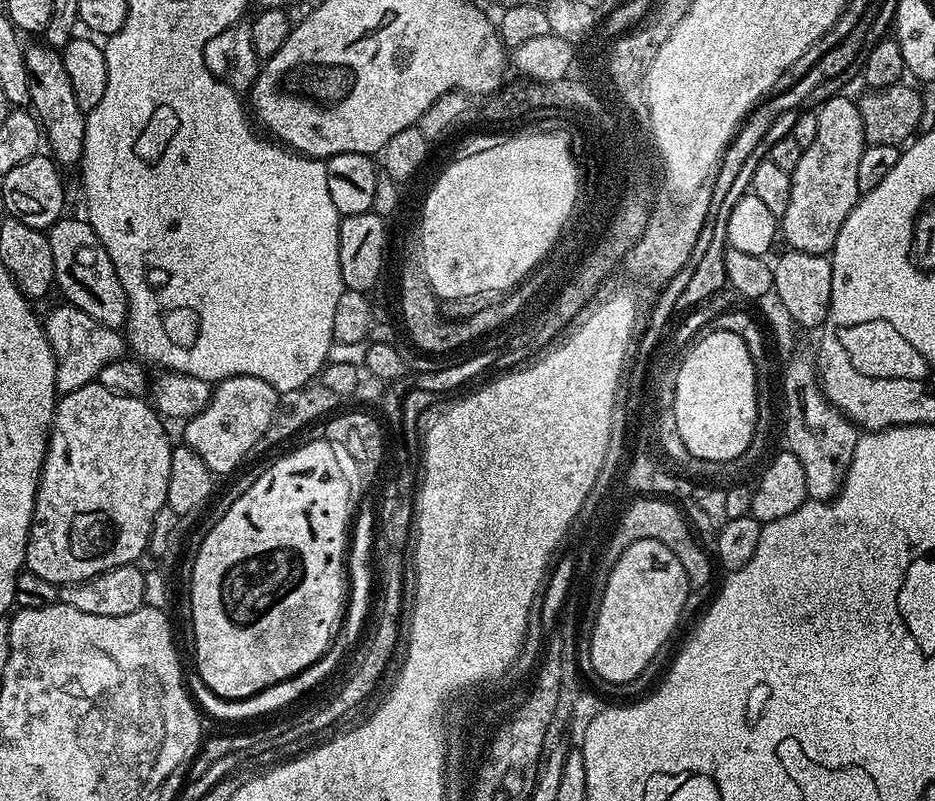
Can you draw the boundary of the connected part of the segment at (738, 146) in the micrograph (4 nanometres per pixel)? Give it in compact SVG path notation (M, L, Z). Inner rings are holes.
M864 22L854 26L854 30L850 30L850 34L846 34L846 38L842 38L842 42L838 42L838 46L826 50L826 54L822 54L822 58L818 58L818 62L814 62L814 66L810 66L808 73L797 84L790 86L790 90L769 95L745 116L744 123L736 129L735 136L728 144L728 149L724 151L724 155L721 156L720 163L715 169L714 179L710 184L711 207L713 209L720 209L723 200L726 199L726 193L730 190L730 186L734 186L734 181L738 179L738 174L742 170L746 158L757 155L758 149L756 147L760 143L763 145L767 141L770 126L774 126L774 122L785 115L783 112L793 111L792 113L795 113L801 107L799 104L803 100L810 99L827 80L832 80L835 76L842 75L856 59L856 63L861 59L862 53L865 51L864 39L866 38L868 27L869 25Z

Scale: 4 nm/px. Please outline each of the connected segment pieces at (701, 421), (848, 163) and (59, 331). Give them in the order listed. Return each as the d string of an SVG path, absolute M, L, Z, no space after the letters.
M707 332L683 353L674 416L685 448L696 458L733 462L747 450L755 434L758 385L754 362L746 342L737 334Z
M832 96L816 112L818 118L818 134L814 134L814 142L804 149L802 162L792 173L790 186L790 206L786 206L786 214L782 218L782 240L789 249L819 256L831 253L836 244L838 234L862 193L858 190L858 162L866 147L862 130L862 114L859 103L848 96Z
M60 302L48 317L43 317L42 327L48 336L47 344L54 354L57 393L73 392L93 383L106 365L125 359L125 337L117 329L102 326L102 322L94 322L90 314L82 314L82 310L70 303Z

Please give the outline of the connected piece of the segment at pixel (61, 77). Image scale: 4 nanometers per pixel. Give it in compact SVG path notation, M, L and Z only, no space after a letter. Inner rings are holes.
M37 42L25 47L24 61L30 78L30 108L40 121L47 151L61 169L75 169L84 149L86 114L78 106L78 98L74 98L74 86L70 86L70 77L66 75L64 57L57 49Z

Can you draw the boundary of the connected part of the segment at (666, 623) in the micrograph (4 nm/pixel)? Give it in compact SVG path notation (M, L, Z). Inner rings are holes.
M639 540L631 544L610 570L593 626L588 652L597 674L620 685L638 678L671 638L688 604L688 592L682 562L662 542Z

